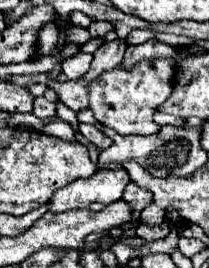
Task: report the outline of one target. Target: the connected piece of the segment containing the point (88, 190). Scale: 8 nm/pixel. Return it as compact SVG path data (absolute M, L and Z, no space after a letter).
M124 168L96 170L94 176L74 180L66 188L60 188L48 202L48 210L66 212L76 208L88 208L92 202L112 204L122 198L122 192L128 184L130 174Z

